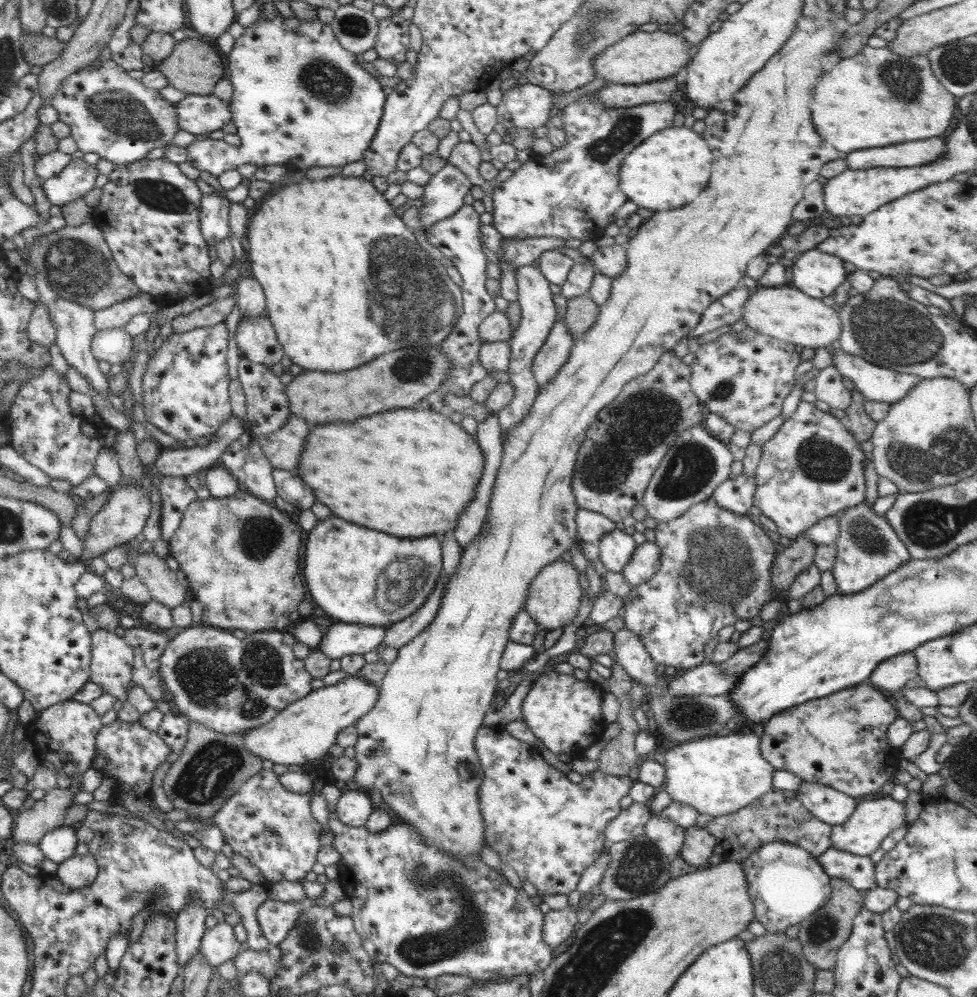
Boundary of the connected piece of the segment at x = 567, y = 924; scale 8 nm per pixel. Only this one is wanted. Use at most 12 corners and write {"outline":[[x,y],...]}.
{"outline":[[578,906],[544,914],[542,941],[553,951],[579,926]]}

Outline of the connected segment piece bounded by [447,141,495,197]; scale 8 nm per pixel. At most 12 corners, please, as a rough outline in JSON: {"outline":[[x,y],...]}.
{"outline":[[460,141],[447,158],[485,195],[492,197],[495,184],[478,170],[480,150],[472,141]]}

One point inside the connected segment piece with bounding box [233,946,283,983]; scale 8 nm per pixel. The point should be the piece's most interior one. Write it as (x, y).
(266, 963)

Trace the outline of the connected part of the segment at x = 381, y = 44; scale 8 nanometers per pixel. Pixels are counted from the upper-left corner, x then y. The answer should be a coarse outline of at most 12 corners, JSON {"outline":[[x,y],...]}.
{"outline":[[382,18],[374,51],[398,66],[411,50],[411,20]]}

